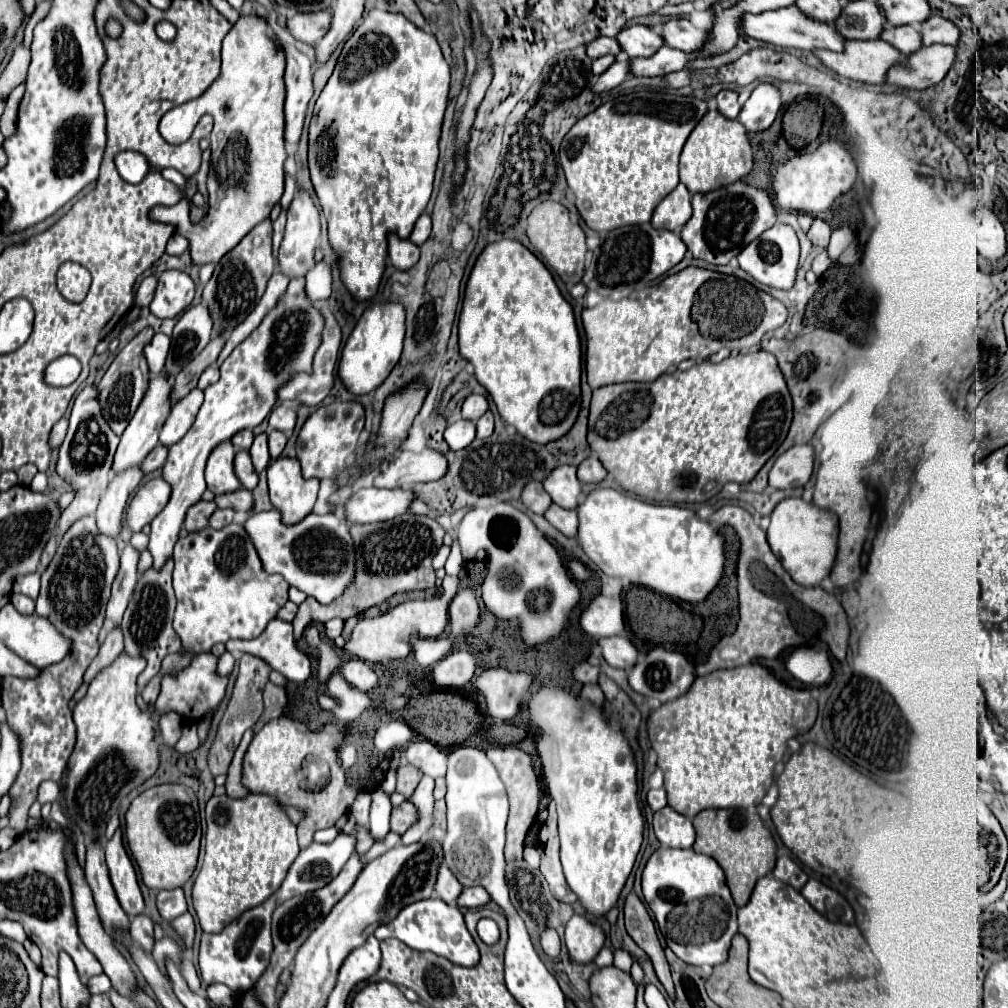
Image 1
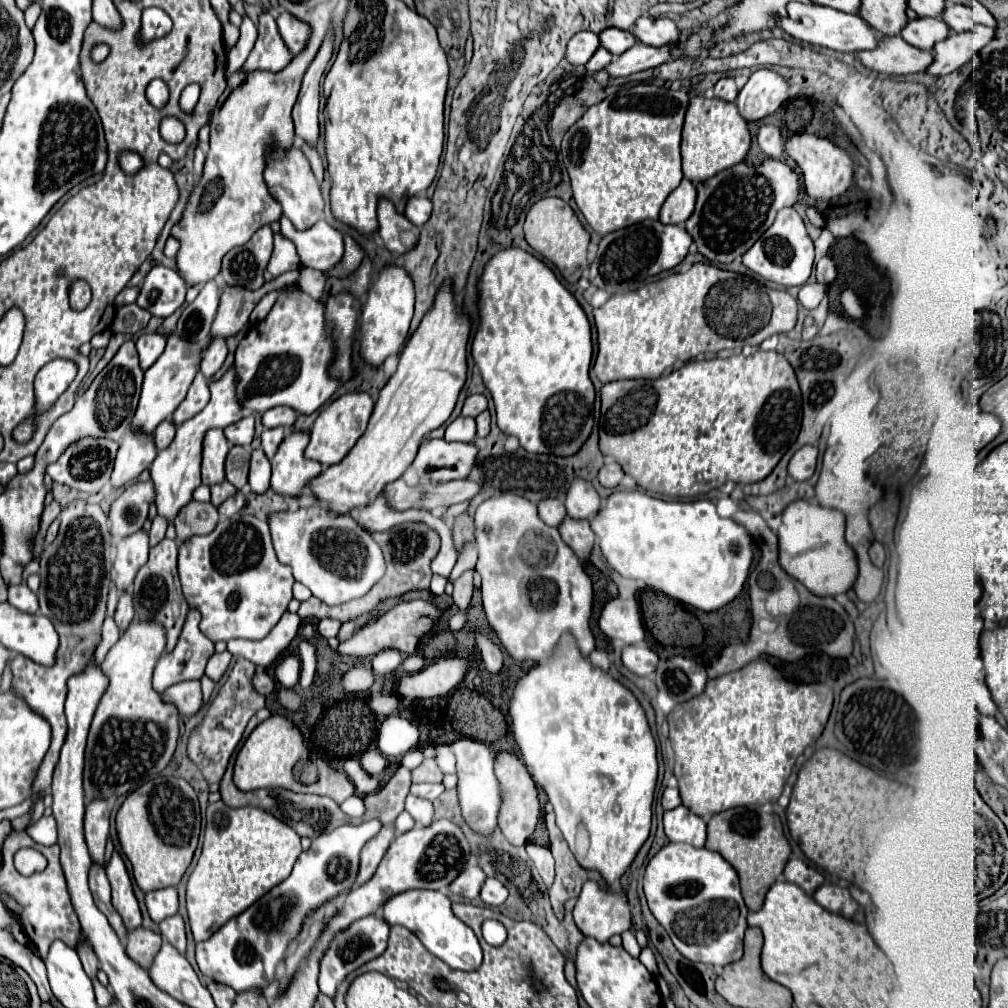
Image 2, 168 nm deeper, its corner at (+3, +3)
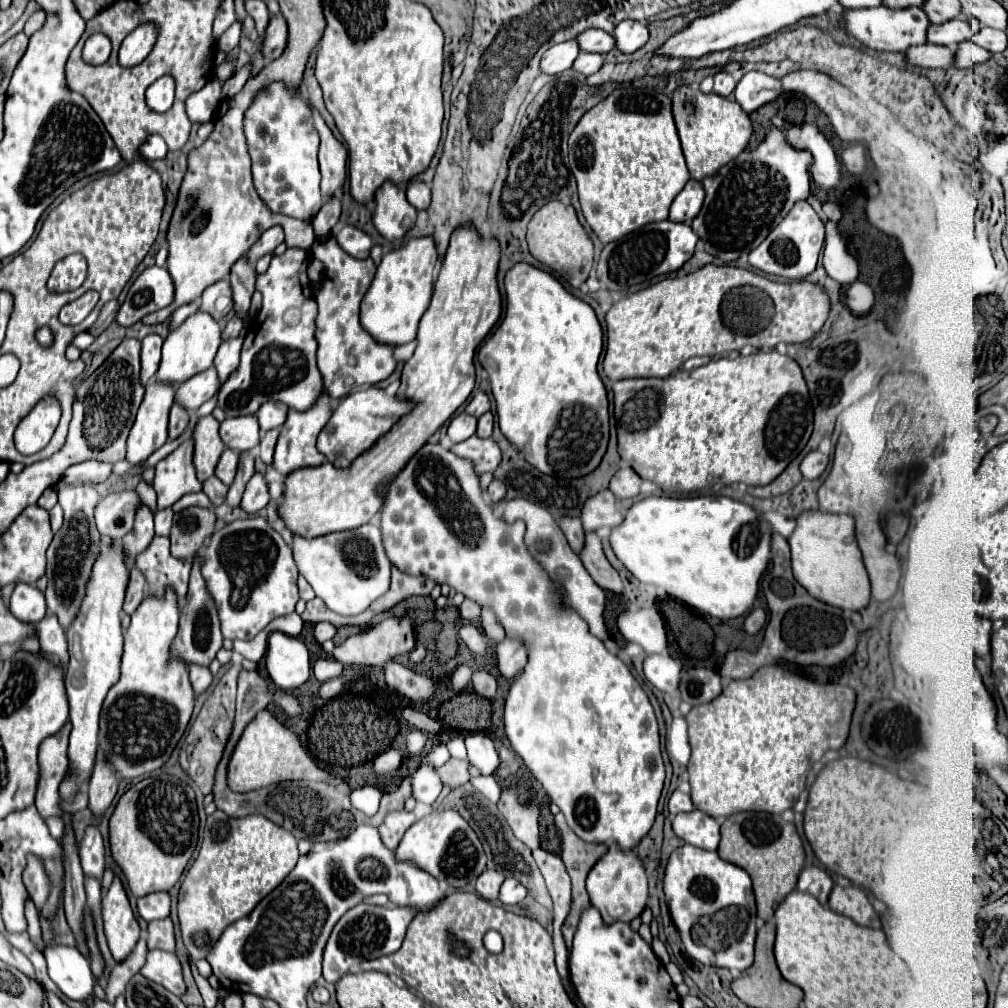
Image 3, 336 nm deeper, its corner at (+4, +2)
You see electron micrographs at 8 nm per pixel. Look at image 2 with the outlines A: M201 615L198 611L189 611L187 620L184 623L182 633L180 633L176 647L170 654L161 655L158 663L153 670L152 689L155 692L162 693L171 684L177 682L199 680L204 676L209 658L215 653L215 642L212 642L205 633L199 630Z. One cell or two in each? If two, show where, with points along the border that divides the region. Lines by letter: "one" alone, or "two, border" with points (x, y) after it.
A: one

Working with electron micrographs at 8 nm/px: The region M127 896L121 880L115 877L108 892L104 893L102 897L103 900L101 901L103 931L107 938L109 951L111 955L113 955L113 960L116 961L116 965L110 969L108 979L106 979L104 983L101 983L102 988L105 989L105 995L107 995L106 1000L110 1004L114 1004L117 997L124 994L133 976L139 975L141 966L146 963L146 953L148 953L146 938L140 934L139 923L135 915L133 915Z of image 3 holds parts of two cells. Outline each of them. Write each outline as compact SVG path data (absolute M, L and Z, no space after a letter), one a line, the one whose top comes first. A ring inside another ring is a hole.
M115 877L101 901L103 931L116 964L128 960L142 936L127 896L121 880Z
M141 936L128 960L116 964L110 969L108 979L101 983L102 988L105 989L105 995L107 995L107 1002L114 1004L117 997L124 994L129 981L133 976L139 975L141 966L145 965L146 953L148 953L146 938Z

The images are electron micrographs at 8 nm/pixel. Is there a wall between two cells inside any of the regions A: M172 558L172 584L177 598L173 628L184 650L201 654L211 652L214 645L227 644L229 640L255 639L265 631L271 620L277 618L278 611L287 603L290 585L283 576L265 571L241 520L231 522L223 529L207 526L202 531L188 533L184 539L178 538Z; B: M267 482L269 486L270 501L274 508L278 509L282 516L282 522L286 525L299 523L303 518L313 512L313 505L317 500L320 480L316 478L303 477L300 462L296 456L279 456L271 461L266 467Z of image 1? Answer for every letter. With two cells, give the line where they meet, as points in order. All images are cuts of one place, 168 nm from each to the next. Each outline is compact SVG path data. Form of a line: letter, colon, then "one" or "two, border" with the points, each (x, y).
A: one
B: one

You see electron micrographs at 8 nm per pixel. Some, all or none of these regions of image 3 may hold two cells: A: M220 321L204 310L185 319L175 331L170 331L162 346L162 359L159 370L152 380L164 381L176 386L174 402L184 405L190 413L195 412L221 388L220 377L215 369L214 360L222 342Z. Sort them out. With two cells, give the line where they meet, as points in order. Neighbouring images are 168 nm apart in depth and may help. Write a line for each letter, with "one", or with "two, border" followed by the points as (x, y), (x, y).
A: two, border (213, 366), (211, 365), (193, 374), (176, 386)

